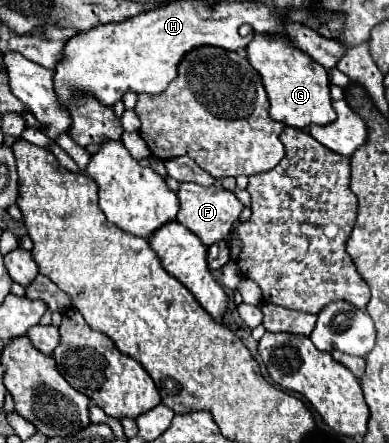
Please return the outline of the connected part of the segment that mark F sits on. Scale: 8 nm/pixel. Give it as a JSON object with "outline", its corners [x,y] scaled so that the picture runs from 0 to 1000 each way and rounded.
{"outline":[[[468,411],[458,424],[458,447],[463,447],[463,479],[458,479],[458,501],[478,510],[488,524],[499,524],[524,555],[545,555],[560,542],[576,542],[602,510],[612,506],[612,488],[622,479],[622,456],[602,442],[602,433],[576,429],[566,420],[540,420],[519,424],[494,411]]]}

